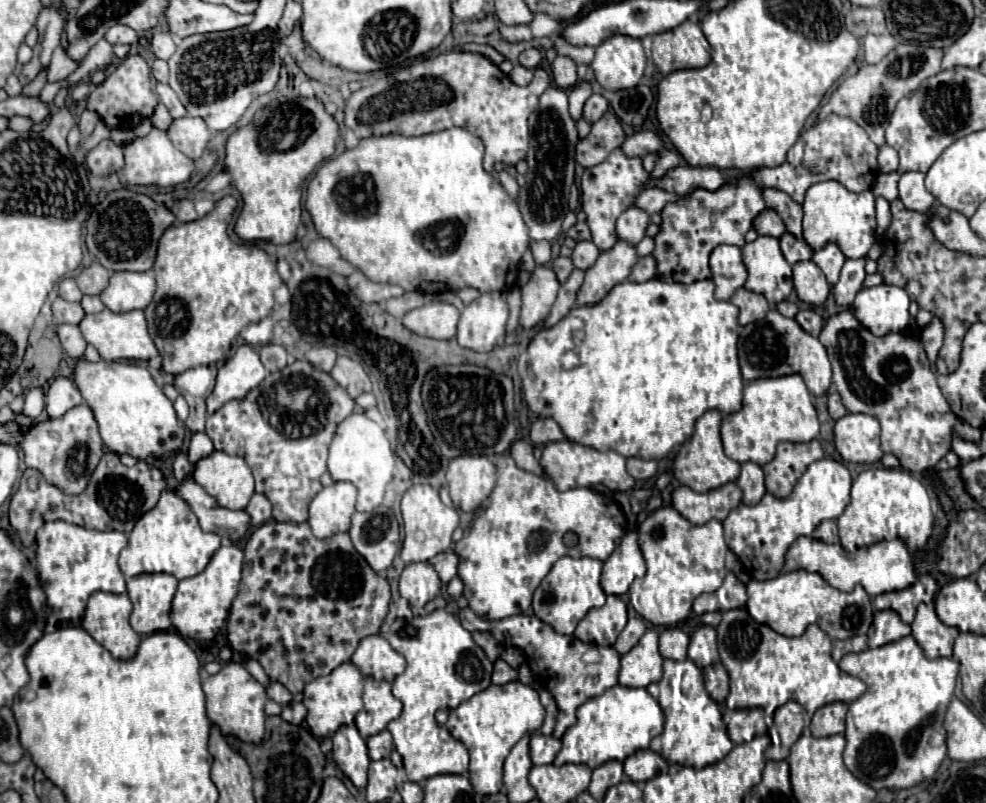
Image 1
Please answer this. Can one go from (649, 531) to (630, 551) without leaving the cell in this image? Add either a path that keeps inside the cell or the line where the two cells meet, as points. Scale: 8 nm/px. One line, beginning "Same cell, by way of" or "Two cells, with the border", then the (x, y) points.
Two cells, with the border (627, 596), (632, 582), (646, 574), (647, 570), (642, 549), (638, 544), (639, 526)

